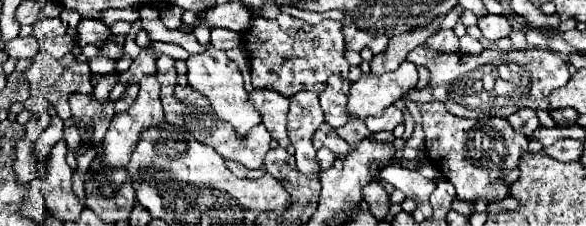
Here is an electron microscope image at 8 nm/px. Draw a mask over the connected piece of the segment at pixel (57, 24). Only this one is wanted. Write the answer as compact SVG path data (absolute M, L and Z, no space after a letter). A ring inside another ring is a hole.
M43 17L39 23L35 23L31 35L37 39L45 39L45 37L55 37L55 35L63 35L63 33L65 33L65 27L61 21L51 19L51 17Z

